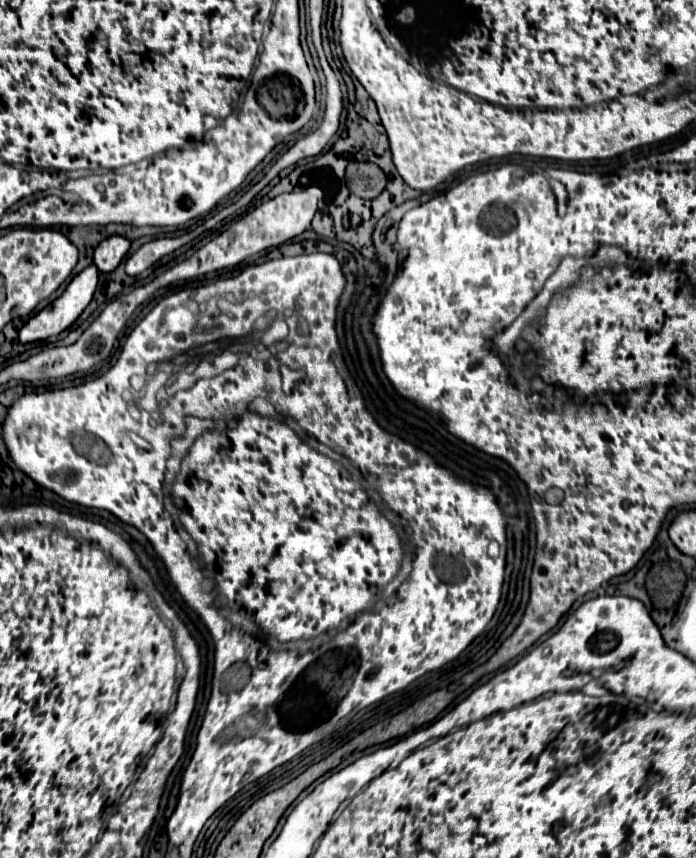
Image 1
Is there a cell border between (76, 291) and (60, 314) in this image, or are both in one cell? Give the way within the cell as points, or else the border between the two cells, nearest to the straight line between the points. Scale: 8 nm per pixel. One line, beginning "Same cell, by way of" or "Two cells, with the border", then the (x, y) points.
Same cell, by way of (70, 303)

